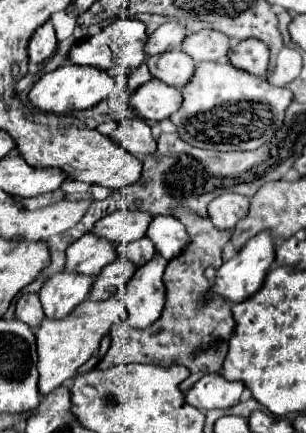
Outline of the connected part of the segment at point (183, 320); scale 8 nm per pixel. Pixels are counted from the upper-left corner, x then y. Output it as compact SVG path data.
M174 209L174 213L170 215L184 223L190 243L166 267L164 273L166 307L160 319L146 329L114 325L110 331L112 337L110 349L106 357L98 363L98 369L108 369L122 363L154 363L154 365L180 363L190 371L190 377L180 385L182 391L188 391L206 373L220 371L222 361L228 353L228 341L234 329L230 305L226 299L210 291L212 283L204 277L204 271L206 267L218 269L222 265L222 247L228 243L232 231L216 229L210 217L198 217L196 213L190 213L190 209Z

